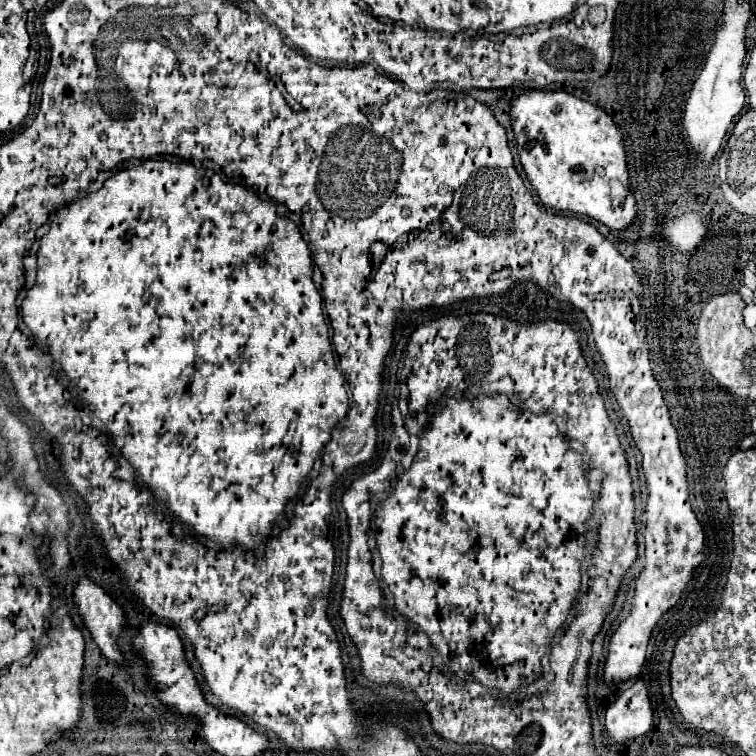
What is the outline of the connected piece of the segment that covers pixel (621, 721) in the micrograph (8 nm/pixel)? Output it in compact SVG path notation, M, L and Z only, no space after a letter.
M642 682L620 692L614 704L606 710L606 736L610 742L626 742L638 736L644 736L652 730L652 706L648 704L648 690Z

